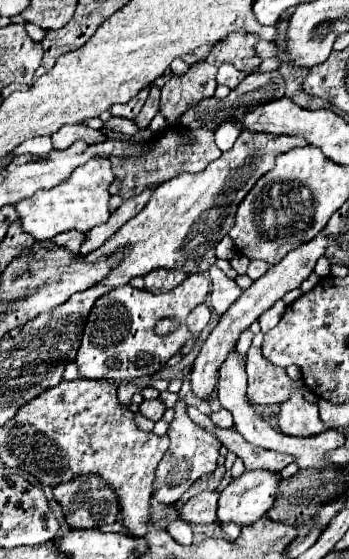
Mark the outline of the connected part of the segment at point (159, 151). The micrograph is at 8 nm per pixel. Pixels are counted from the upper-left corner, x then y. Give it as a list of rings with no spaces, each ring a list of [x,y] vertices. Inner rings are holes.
[[[180,125],[162,131],[152,139],[152,149],[146,153],[146,157],[138,157],[138,161],[122,161],[122,157],[110,157],[112,169],[114,169],[114,183],[110,185],[112,195],[120,195],[124,199],[130,199],[134,195],[140,195],[144,189],[156,189],[164,181],[170,181],[178,173],[194,173],[202,171],[208,163],[218,159],[222,151],[214,143],[214,133],[208,129],[182,129]]]

